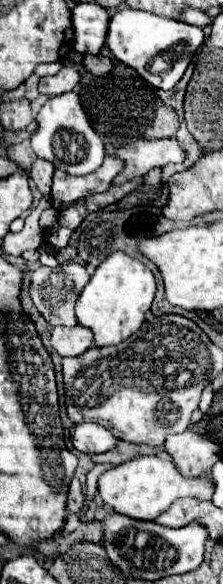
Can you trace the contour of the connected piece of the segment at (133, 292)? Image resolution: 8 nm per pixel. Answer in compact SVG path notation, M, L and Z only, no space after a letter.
M116 251L90 277L88 285L76 301L78 325L94 333L94 347L108 347L126 341L144 323L156 293L156 279L152 271L138 259Z

